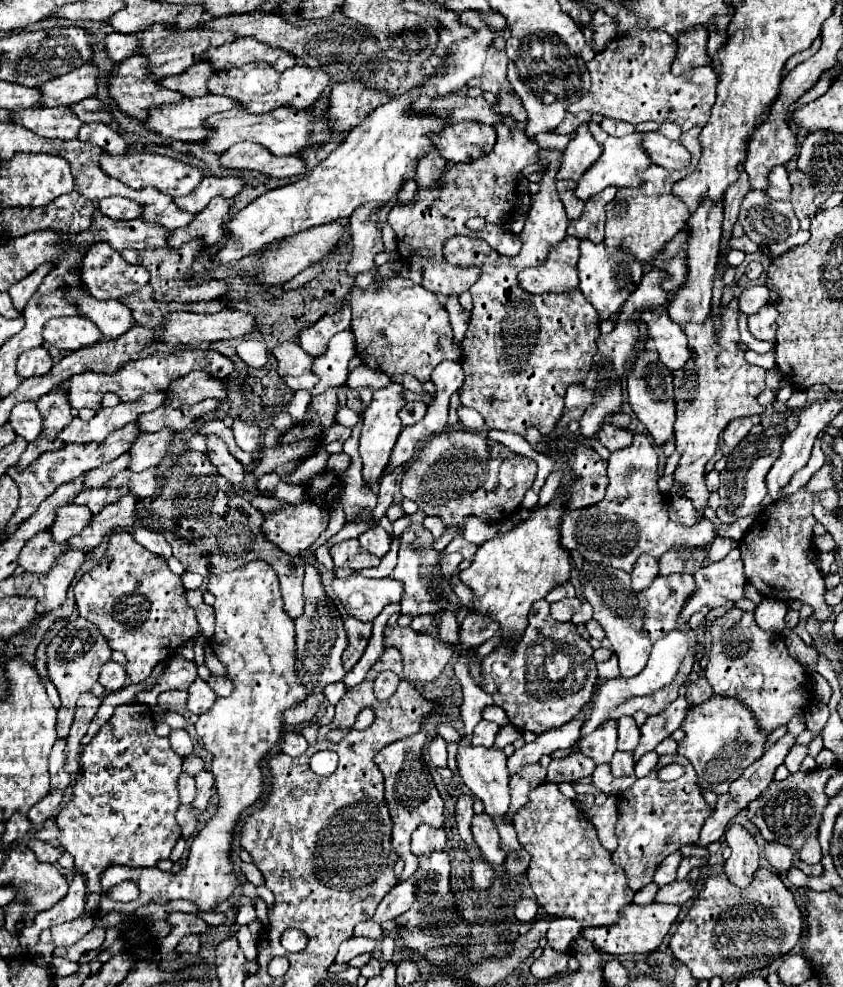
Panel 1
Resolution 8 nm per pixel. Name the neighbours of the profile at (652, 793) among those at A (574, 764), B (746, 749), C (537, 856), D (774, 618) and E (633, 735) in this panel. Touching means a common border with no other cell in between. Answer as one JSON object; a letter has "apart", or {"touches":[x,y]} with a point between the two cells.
{"A":"apart","B":{"touches":[693,767]},"C":{"touches":[623,873]},"D":"apart","E":"apart"}

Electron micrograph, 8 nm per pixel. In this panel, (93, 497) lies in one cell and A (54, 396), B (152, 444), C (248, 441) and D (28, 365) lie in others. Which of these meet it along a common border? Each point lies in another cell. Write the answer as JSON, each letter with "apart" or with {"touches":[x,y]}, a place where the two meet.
{"A":"apart","B":"apart","C":"apart","D":"apart"}

